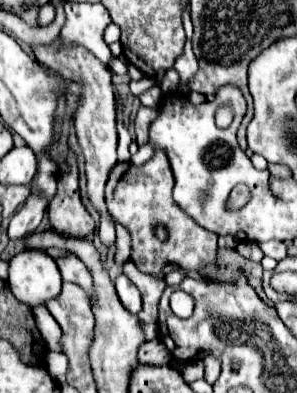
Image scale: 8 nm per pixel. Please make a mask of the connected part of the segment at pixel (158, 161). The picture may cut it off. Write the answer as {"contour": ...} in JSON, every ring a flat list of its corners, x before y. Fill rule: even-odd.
{"contour":[[155,150,153,158,143,166,117,164,105,186,107,210,131,234,131,260,137,264,139,270,147,274,157,274,167,262,175,262,183,270,197,270,207,278,215,278,217,270,213,262,217,250,217,234,201,228,175,204,171,194,173,184,175,180,169,158,163,150],[155,224,163,224,167,228,167,242,159,242,157,236,153,236]]}

